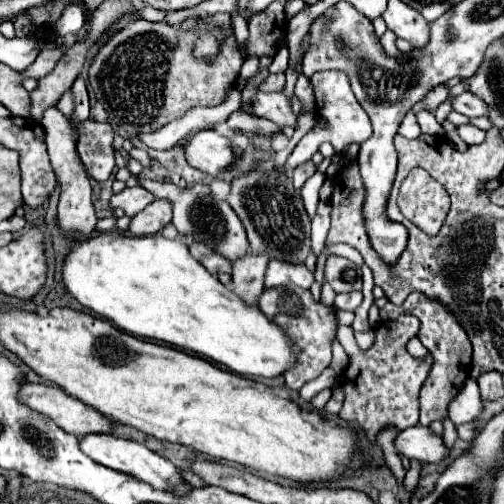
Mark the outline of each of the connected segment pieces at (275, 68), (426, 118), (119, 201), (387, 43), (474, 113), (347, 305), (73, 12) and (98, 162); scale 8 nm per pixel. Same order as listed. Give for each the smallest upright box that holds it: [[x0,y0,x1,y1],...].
[[268,47,288,73],[416,111,444,135],[110,187,154,215],[382,29,400,57],[454,93,488,117],[334,291,362,311],[54,5,82,35],[78,121,114,181]]

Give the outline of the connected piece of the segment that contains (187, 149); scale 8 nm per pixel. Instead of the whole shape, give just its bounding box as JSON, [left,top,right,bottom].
[182,129,238,175]

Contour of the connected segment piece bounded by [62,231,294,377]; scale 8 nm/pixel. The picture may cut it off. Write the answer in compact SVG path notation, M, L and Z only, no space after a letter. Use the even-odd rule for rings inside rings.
M106 231L88 237L86 241L74 239L62 261L62 281L66 291L76 301L106 317L118 329L136 337L156 339L178 349L198 353L220 365L226 365L238 375L276 377L294 365L290 339L278 329L278 325L268 321L260 309L248 307L240 297L224 287L218 277L208 273L190 255L182 241L166 239L160 233L148 237L130 237L120 231Z

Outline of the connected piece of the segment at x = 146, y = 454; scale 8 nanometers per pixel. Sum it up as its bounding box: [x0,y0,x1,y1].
[80,433,184,493]

